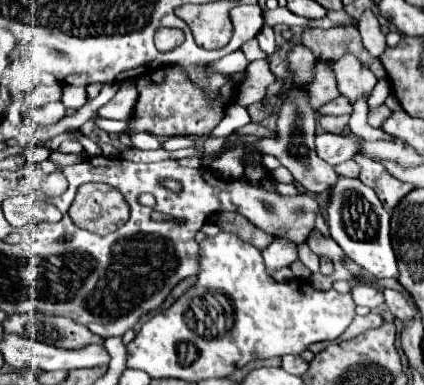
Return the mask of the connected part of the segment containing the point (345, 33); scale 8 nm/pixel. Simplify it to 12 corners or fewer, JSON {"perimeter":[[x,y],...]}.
{"perimeter":[[357,27],[307,29],[303,45],[317,61],[331,63],[353,53],[377,79],[379,59],[369,55]]}

